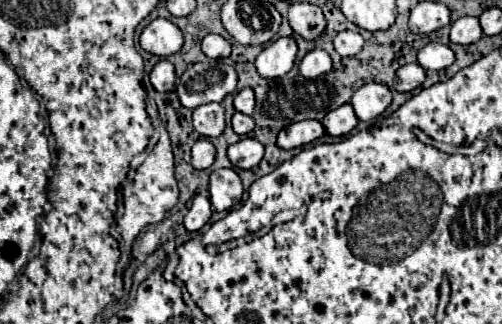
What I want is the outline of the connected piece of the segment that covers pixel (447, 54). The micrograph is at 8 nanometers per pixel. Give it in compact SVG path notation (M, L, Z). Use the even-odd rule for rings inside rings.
M428 43L418 51L418 63L424 69L446 69L454 63L454 51L442 43Z

